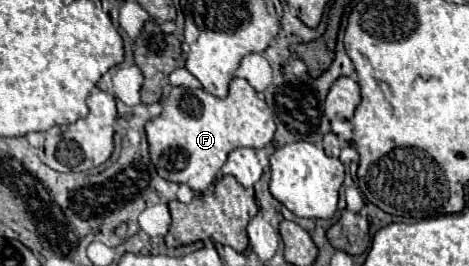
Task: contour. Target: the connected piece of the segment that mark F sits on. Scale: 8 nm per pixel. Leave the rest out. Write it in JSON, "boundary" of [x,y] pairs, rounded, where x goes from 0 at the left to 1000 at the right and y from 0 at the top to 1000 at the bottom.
{"boundary":[[[520,297],[490,305],[490,350],[469,372],[435,335],[371,327],[345,380],[345,425],[311,462],[320,598],[341,665],[367,688],[392,688],[409,718],[439,718],[490,568],[507,553],[559,560],[582,534],[584,425],[563,372]]]}

